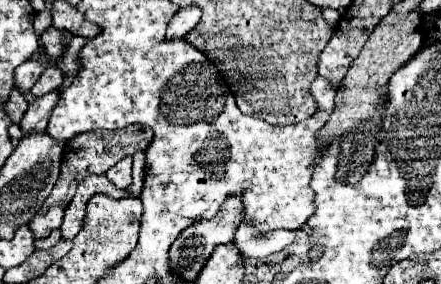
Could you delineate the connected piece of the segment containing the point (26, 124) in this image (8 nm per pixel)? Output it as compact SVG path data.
M55 90L55 92L45 94L43 98L37 98L37 100L29 106L29 110L23 114L21 124L19 124L23 136L27 136L27 134L31 134L31 132L35 132L35 134L45 132L45 126L47 126L47 120L49 120L49 110L55 106L57 98L59 98L59 92Z

